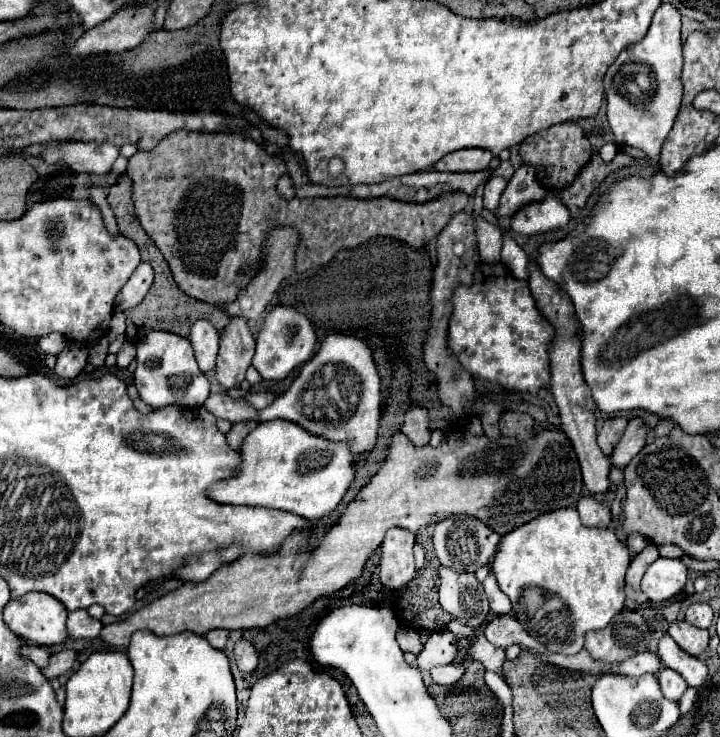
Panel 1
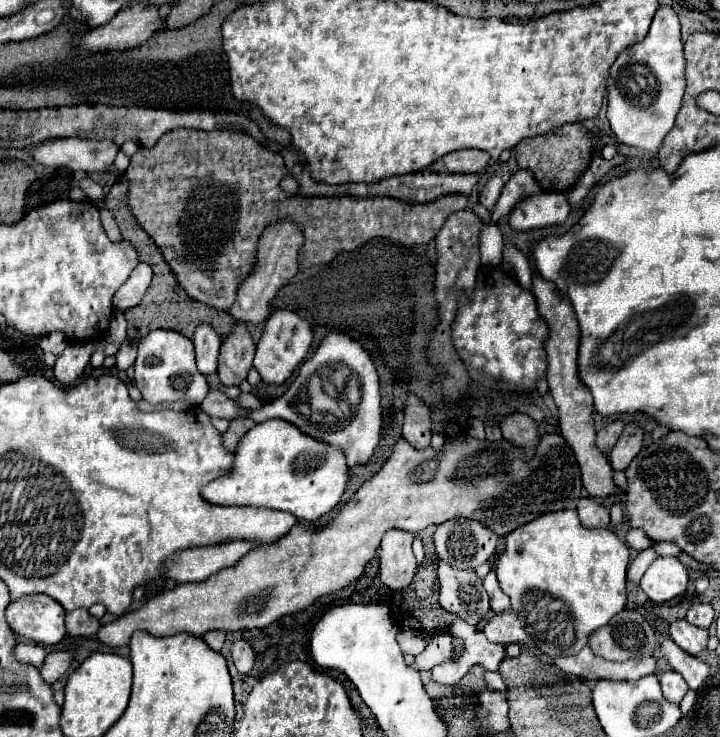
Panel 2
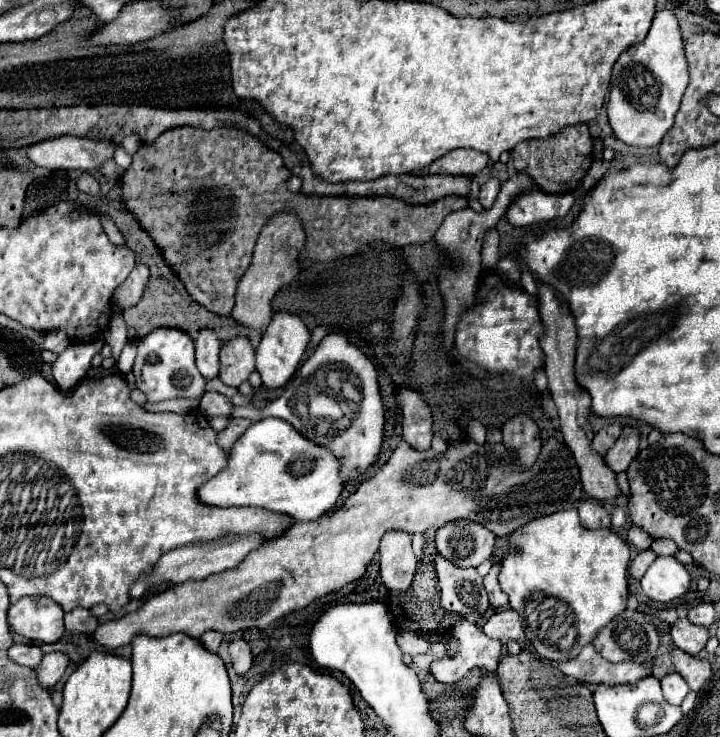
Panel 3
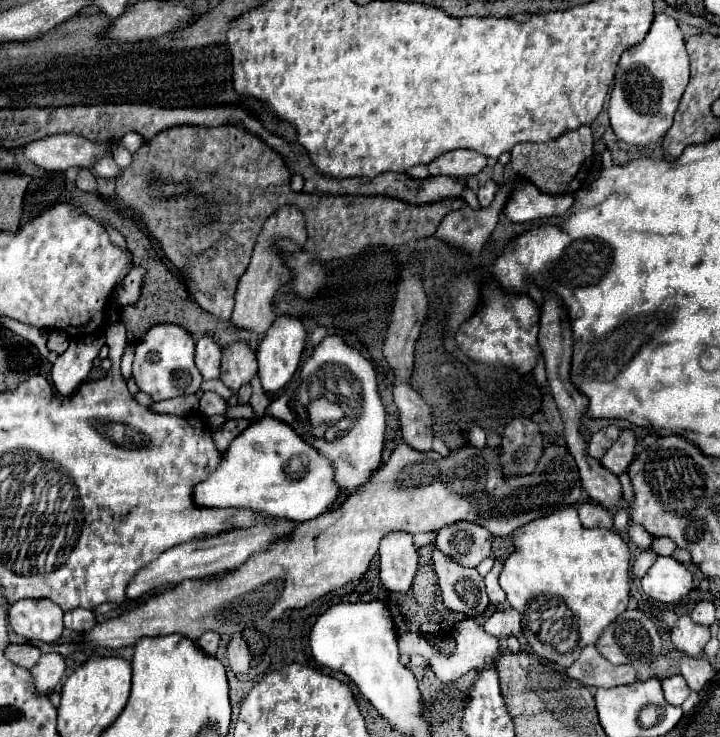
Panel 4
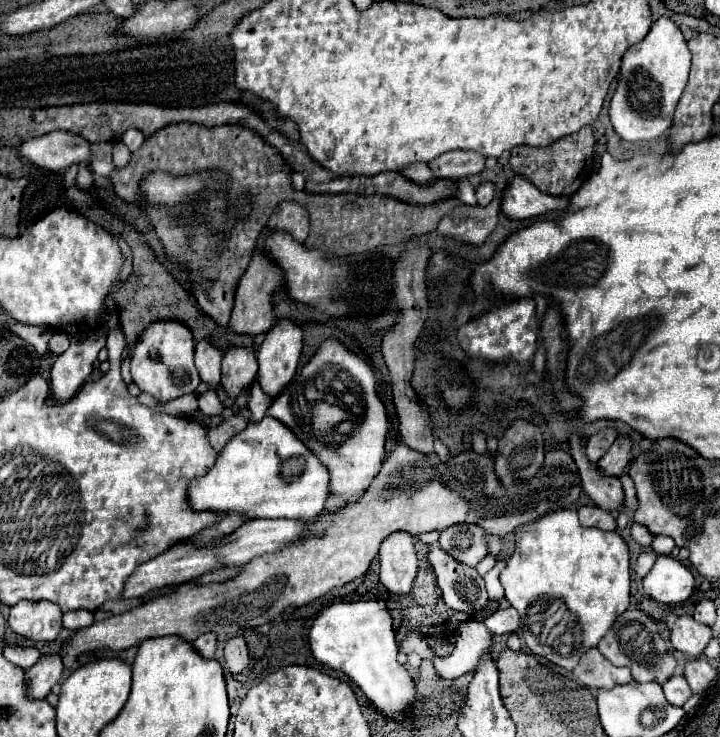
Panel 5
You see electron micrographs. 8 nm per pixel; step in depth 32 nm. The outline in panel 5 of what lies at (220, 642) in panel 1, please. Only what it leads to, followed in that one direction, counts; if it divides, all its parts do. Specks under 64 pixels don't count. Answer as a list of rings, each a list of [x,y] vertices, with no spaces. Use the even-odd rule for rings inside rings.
[[[208,632],[208,634],[200,636],[198,640],[194,640],[194,642],[192,642],[192,648],[194,648],[202,658],[210,660],[210,658],[214,658],[214,652],[216,652],[216,636],[214,636],[212,632]]]

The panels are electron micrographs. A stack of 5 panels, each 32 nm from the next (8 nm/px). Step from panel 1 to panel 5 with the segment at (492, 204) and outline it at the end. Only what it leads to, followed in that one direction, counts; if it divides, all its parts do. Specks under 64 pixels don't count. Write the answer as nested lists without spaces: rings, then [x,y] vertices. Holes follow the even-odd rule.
[[[484,182],[476,188],[476,198],[478,198],[478,204],[480,206],[488,206],[494,198],[494,184],[492,182]]]

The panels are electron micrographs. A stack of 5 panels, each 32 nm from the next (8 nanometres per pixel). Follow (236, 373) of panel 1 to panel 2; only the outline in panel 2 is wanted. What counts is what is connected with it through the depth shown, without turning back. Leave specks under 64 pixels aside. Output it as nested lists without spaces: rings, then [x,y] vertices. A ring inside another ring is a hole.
[[[238,322],[236,332],[230,334],[220,346],[218,358],[218,378],[224,386],[238,386],[246,380],[254,360],[254,342],[242,322]]]

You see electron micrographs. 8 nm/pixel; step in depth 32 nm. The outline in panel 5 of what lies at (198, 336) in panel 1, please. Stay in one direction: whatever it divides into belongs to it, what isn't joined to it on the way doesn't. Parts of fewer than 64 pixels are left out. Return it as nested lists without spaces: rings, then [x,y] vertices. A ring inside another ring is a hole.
[[[206,340],[196,344],[196,370],[200,380],[212,390],[218,390],[220,386],[220,360],[222,352],[216,346],[208,344]]]

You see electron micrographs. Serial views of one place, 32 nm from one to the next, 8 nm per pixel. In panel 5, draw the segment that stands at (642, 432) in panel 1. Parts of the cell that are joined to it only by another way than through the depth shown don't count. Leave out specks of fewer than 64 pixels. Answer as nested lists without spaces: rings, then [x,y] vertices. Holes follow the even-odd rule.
[[[620,436],[610,446],[610,450],[602,456],[602,460],[598,460],[598,470],[604,474],[610,474],[610,476],[620,476],[624,472],[624,468],[628,466],[630,458],[632,458],[630,456],[630,440]]]

